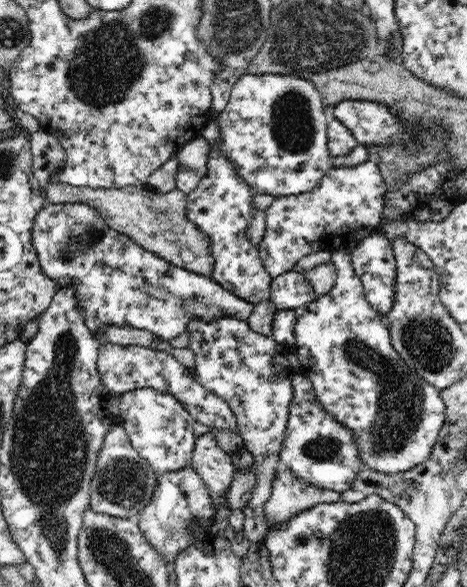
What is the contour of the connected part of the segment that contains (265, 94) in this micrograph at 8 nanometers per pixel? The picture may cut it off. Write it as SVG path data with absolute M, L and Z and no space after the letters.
M246 74L232 88L230 100L216 120L220 131L216 147L256 195L270 194L277 198L310 192L331 168L325 107L316 87L302 78L280 74Z

